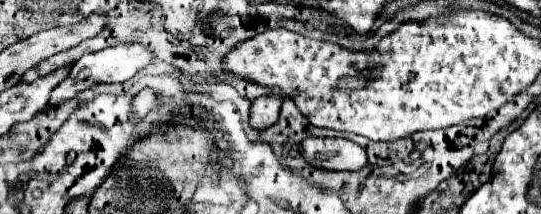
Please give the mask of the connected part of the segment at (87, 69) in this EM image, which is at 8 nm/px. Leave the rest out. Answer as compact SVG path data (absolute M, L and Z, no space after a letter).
M116 44L116 46L110 46L110 48L104 48L104 50L98 50L98 52L90 52L90 54L84 54L78 62L74 62L72 66L72 72L70 76L58 84L52 92L52 100L50 100L50 106L60 106L62 102L70 100L78 90L84 90L84 88L90 88L92 84L100 84L100 82L106 82L106 84L112 84L112 82L126 82L128 78L132 78L140 68L148 66L152 62L152 56L150 56L150 50L142 44Z

